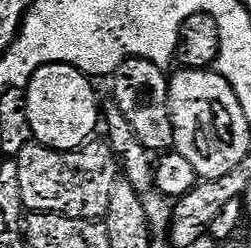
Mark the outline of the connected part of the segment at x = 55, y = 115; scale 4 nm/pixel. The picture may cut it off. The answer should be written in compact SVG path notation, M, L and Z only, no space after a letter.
M48 63L41 66L40 69L32 75L26 87L26 110L28 117L28 127L31 128L31 136L38 144L47 146L48 149L79 149L82 145L86 145L88 141L92 140L95 128L99 125L99 105L95 102L95 89L91 86L92 78L88 74L82 73L80 69L75 69L71 65L61 65L58 63Z

